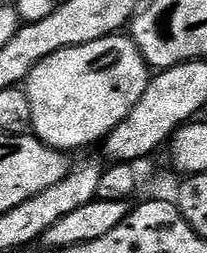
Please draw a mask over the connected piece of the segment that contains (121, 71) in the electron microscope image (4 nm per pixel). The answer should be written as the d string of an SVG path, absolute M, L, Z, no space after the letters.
M129 36L104 38L91 44L55 52L38 64L27 79L27 93L31 100L33 117L32 133L53 149L62 152L89 146L92 142L100 143L125 119L127 112L131 112L131 108L139 104L139 96L147 92L150 77L149 63L145 61L139 48L133 43L132 37Z

